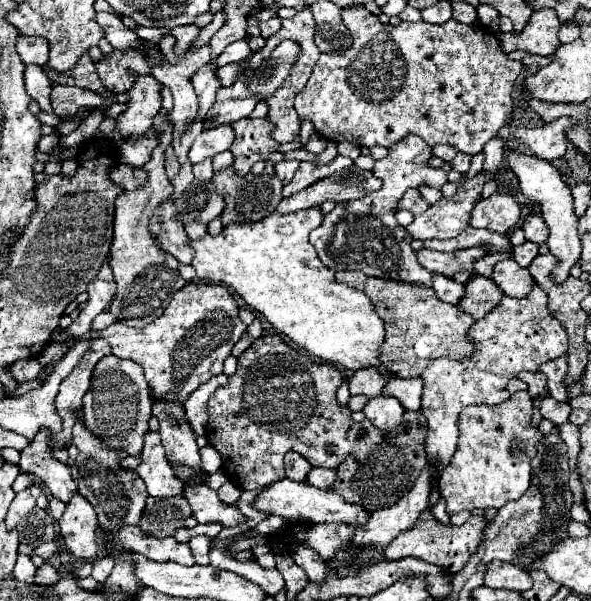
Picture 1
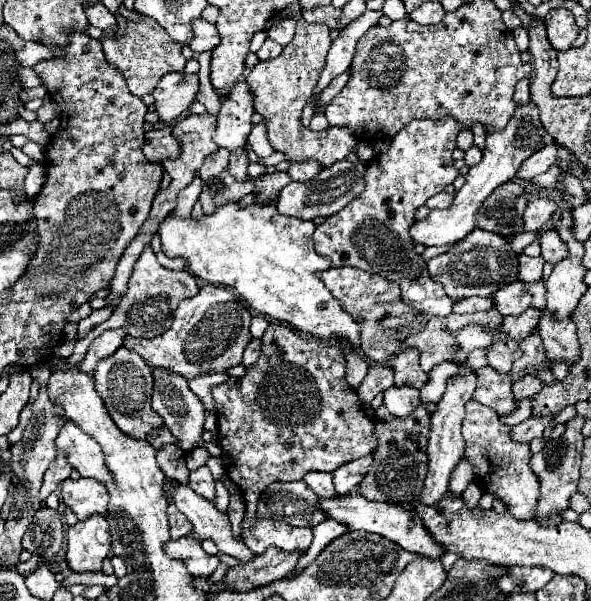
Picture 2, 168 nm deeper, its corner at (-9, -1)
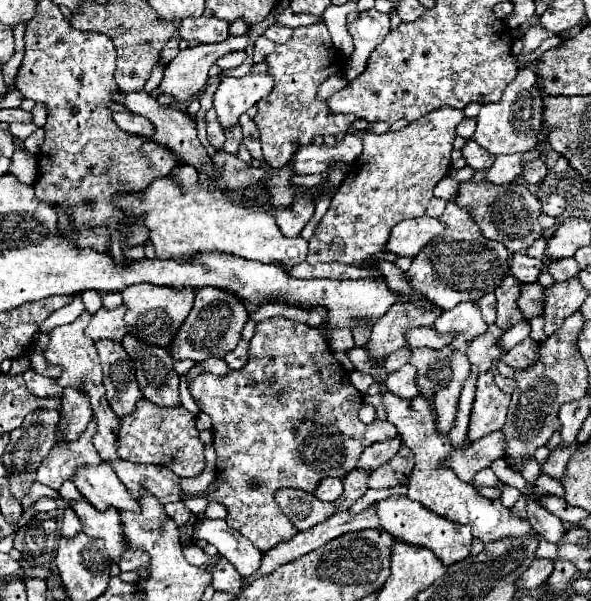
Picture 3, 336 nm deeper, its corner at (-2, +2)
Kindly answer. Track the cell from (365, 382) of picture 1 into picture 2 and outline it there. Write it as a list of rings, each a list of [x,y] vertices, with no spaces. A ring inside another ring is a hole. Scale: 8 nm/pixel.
[[[407,347],[403,349],[393,361],[391,367],[395,371],[395,385],[413,385],[417,389],[421,389],[423,385],[427,385],[429,381],[429,373],[425,373],[419,365],[419,349],[415,347]]]

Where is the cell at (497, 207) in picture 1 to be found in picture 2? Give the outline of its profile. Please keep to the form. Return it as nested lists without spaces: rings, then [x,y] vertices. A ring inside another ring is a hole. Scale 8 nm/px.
[[[553,199],[531,201],[525,209],[525,229],[541,229],[553,215],[559,211],[559,205]]]

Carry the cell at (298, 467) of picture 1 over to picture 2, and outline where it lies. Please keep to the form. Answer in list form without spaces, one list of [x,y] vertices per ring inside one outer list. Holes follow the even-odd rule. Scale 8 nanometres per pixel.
[[[309,473],[303,479],[319,497],[335,497],[335,487],[333,487],[333,473]]]

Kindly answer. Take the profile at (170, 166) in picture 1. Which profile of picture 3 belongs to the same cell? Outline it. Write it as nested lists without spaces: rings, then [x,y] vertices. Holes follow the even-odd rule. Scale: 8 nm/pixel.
[[[114,114],[114,122],[118,124],[118,128],[122,128],[128,134],[138,134],[146,140],[154,138],[154,124],[150,124],[150,120],[138,116],[138,114]]]

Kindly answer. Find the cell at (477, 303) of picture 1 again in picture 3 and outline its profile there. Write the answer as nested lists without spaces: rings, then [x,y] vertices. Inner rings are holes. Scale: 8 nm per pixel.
[[[538,282],[520,284],[518,308],[520,308],[520,312],[524,314],[526,320],[542,314],[542,286]]]

